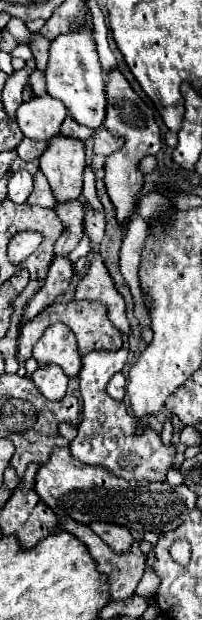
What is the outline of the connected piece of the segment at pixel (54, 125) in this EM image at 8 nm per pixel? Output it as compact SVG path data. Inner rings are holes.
M34 96L22 102L16 114L18 128L32 140L50 140L60 134L60 124L66 118L66 106L52 96Z

